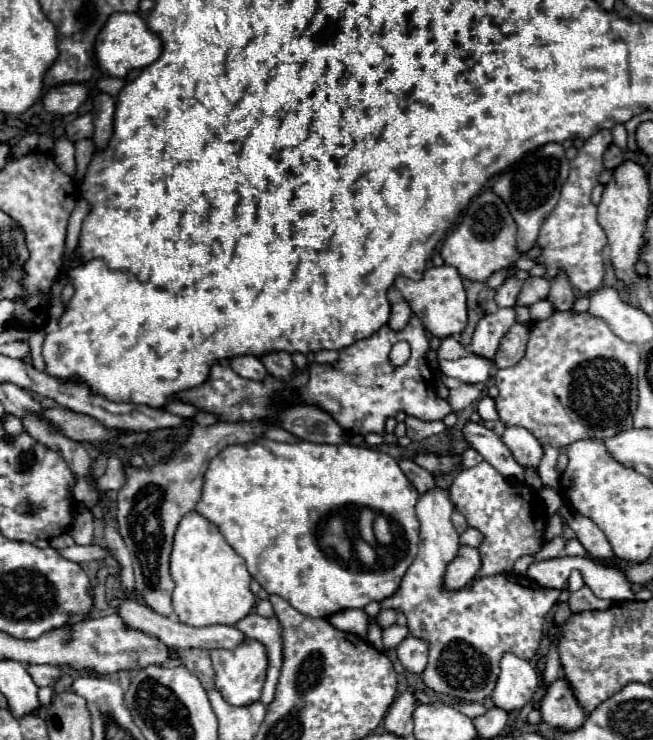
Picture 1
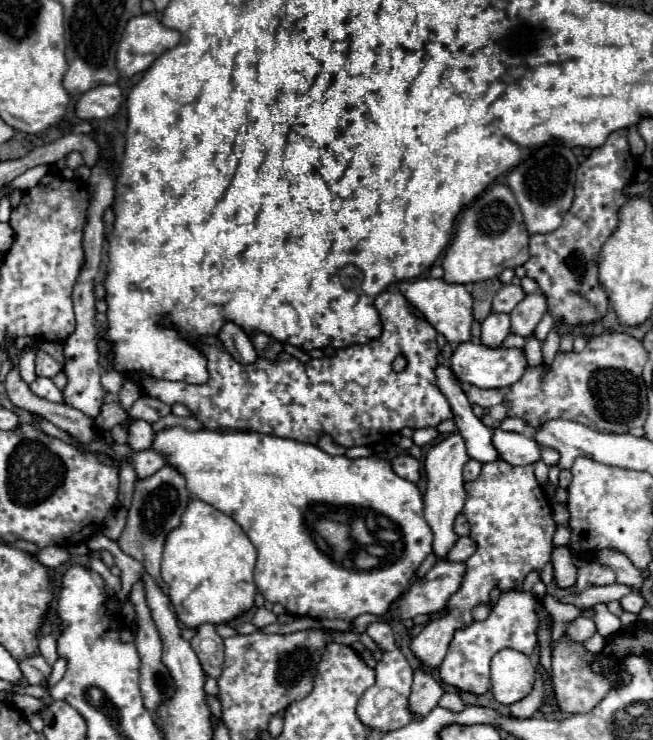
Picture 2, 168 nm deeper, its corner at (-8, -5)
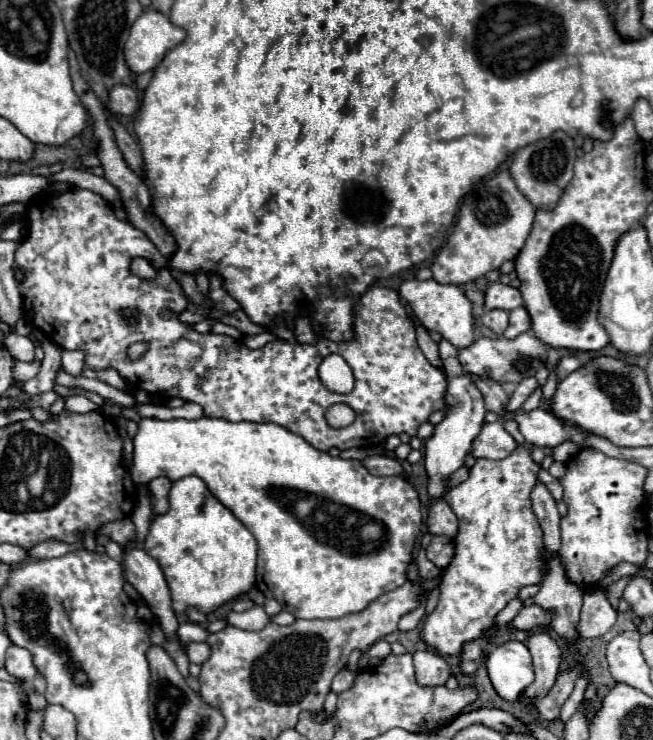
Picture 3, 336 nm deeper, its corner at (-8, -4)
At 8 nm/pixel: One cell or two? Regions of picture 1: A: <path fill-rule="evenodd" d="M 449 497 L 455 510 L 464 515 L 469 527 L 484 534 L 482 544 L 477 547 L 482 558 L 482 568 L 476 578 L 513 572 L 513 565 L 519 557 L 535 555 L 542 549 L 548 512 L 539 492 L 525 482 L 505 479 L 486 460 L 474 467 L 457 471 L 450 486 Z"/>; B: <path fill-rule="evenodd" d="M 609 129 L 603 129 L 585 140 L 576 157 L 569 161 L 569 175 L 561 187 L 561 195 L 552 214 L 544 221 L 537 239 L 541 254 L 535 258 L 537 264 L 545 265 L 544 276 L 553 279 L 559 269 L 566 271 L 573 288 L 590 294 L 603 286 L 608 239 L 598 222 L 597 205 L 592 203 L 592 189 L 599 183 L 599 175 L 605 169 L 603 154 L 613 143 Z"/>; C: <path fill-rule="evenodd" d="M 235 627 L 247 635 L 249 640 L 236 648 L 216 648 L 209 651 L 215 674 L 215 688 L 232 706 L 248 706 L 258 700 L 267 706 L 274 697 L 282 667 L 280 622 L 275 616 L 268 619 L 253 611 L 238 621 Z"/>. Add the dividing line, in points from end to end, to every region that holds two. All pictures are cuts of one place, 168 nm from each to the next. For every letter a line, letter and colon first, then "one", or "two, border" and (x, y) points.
A: one
B: one
C: two, border (249, 639), (258, 640), (265, 647), (267, 656), (260, 699)

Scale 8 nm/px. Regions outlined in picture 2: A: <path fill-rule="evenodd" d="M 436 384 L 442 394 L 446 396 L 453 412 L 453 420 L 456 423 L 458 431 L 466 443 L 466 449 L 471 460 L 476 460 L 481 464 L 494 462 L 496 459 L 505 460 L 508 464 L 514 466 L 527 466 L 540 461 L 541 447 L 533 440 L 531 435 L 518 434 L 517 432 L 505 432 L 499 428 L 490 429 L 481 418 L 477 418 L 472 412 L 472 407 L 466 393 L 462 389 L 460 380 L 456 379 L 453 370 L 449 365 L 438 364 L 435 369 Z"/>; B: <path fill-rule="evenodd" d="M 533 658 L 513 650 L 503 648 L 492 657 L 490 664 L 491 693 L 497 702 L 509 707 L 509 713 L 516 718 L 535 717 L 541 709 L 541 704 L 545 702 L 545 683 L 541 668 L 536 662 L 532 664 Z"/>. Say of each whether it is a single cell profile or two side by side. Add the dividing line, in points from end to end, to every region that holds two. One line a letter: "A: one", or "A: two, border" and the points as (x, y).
A: two, border (493, 429), (491, 444), (497, 451), (499, 458)
B: two, border (538, 668), (534, 675), (534, 683), (531, 690), (509, 707)

